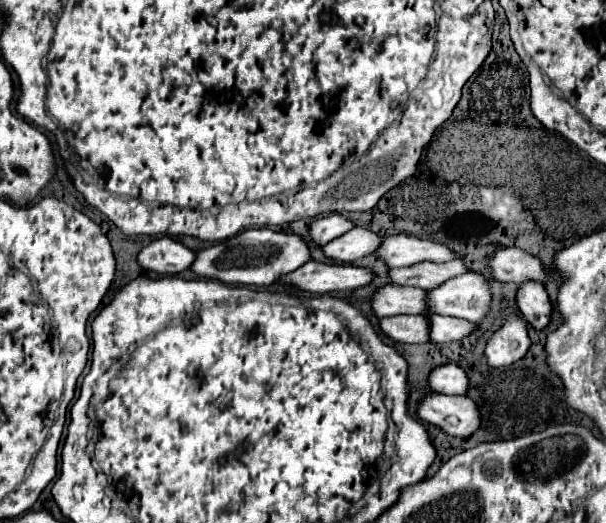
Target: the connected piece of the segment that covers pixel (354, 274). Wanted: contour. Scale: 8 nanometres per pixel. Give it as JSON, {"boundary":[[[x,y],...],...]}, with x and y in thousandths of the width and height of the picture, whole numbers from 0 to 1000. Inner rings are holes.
{"boundary":[[[510,499],[490,518],[464,530],[464,537],[480,541],[517,564],[550,560],[550,556],[583,556],[606,549],[619,533],[619,518],[586,507],[553,507]]]}

